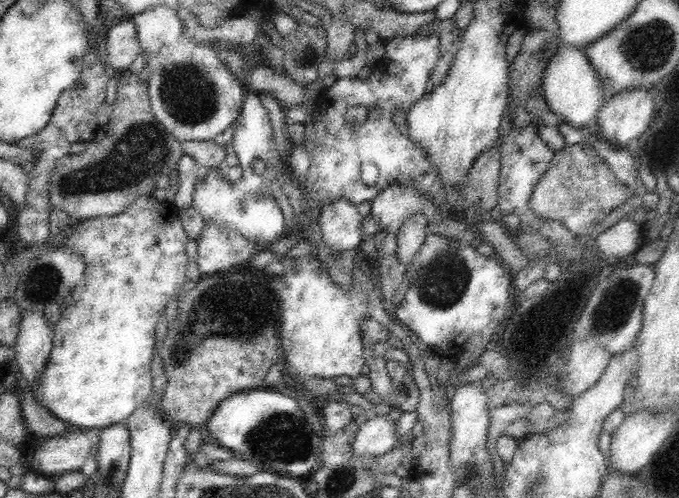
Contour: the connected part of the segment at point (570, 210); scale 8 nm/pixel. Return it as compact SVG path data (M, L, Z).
M587 141L574 145L565 145L553 156L551 165L537 182L528 206L537 216L548 220L558 220L570 232L578 237L590 230L614 208L624 204L635 194L627 190L608 166L598 151Z

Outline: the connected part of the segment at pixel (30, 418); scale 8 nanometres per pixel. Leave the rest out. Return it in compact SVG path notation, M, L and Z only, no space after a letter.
M27 388L19 393L22 406L22 416L28 432L38 436L53 437L68 432L68 424L52 415L34 397L33 392Z

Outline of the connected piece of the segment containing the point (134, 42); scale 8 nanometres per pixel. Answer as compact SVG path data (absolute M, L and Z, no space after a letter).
M127 16L106 30L106 58L109 68L124 71L142 52L137 28L132 17Z

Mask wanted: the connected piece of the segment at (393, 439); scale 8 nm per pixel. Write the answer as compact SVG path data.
M376 415L359 426L352 443L354 455L380 457L400 442L398 438L398 421Z

